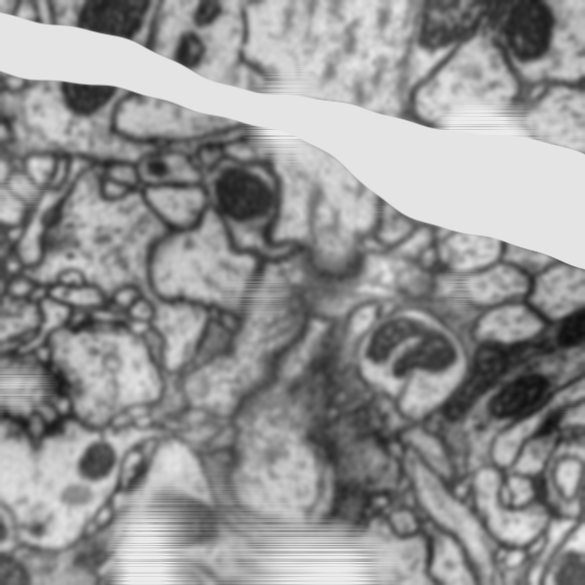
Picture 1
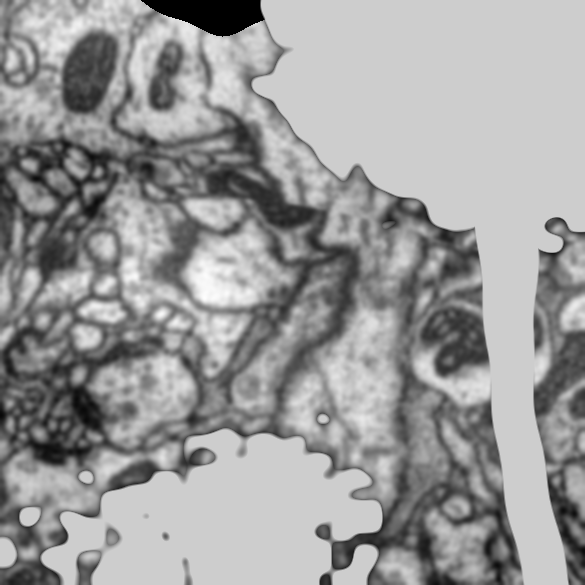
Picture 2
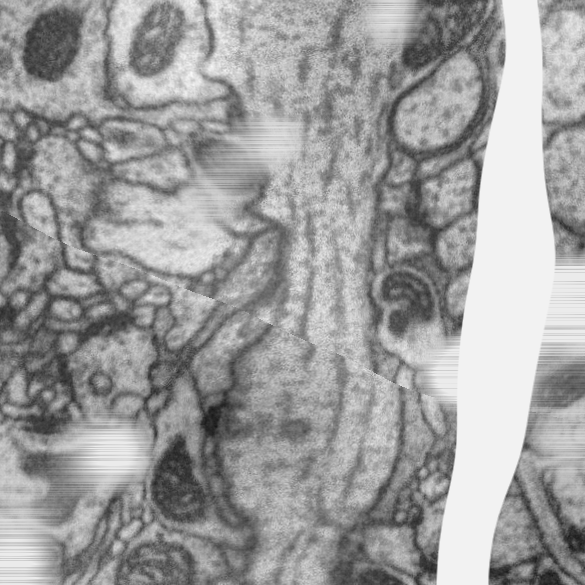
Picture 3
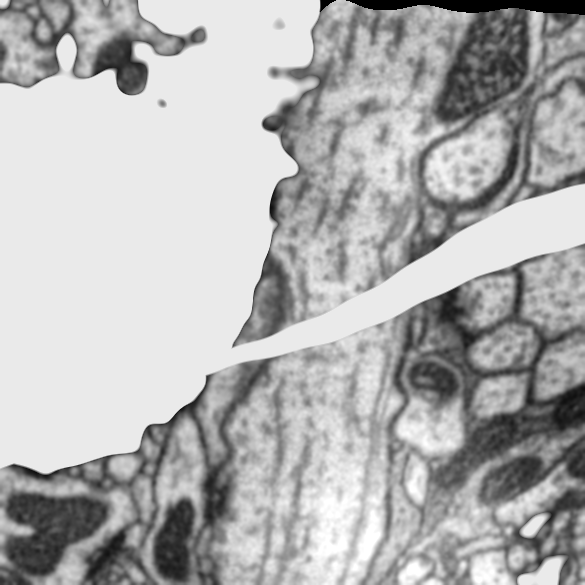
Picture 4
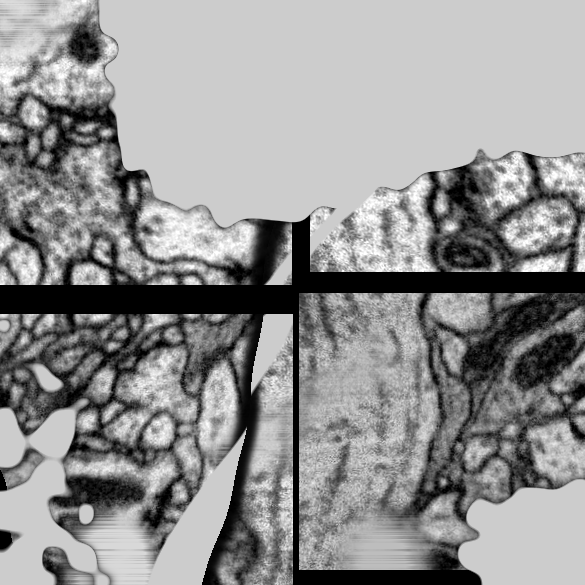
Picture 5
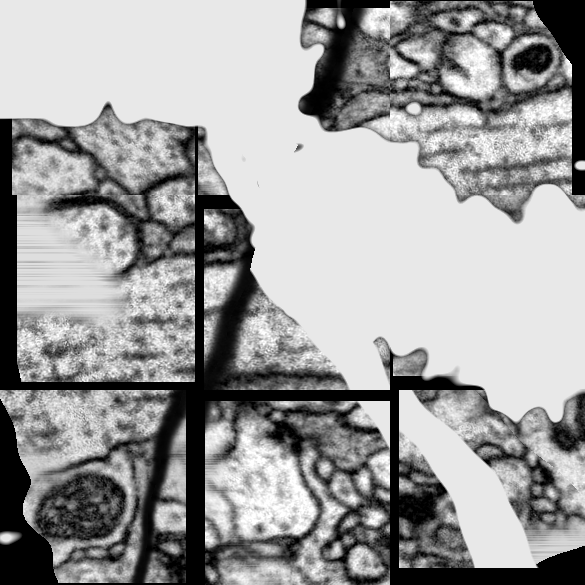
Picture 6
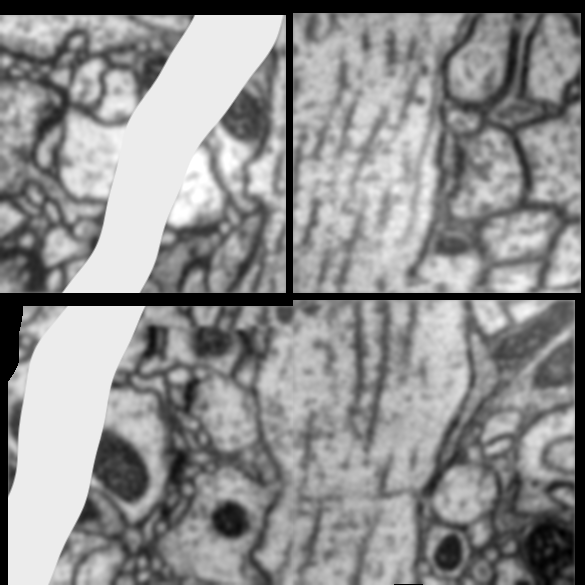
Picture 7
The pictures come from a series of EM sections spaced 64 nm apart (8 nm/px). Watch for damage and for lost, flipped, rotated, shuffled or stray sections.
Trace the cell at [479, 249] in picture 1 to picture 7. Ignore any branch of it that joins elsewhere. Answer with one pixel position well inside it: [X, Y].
[495, 179]

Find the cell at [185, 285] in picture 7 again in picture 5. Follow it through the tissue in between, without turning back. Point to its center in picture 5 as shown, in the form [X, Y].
[222, 420]

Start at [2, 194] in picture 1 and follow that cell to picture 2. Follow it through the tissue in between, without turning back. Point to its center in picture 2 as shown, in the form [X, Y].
[38, 201]

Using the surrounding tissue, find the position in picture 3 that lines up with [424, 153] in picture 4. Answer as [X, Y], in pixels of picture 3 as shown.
[395, 99]

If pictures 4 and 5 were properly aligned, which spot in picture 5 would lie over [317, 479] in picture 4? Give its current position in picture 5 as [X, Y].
[354, 371]

